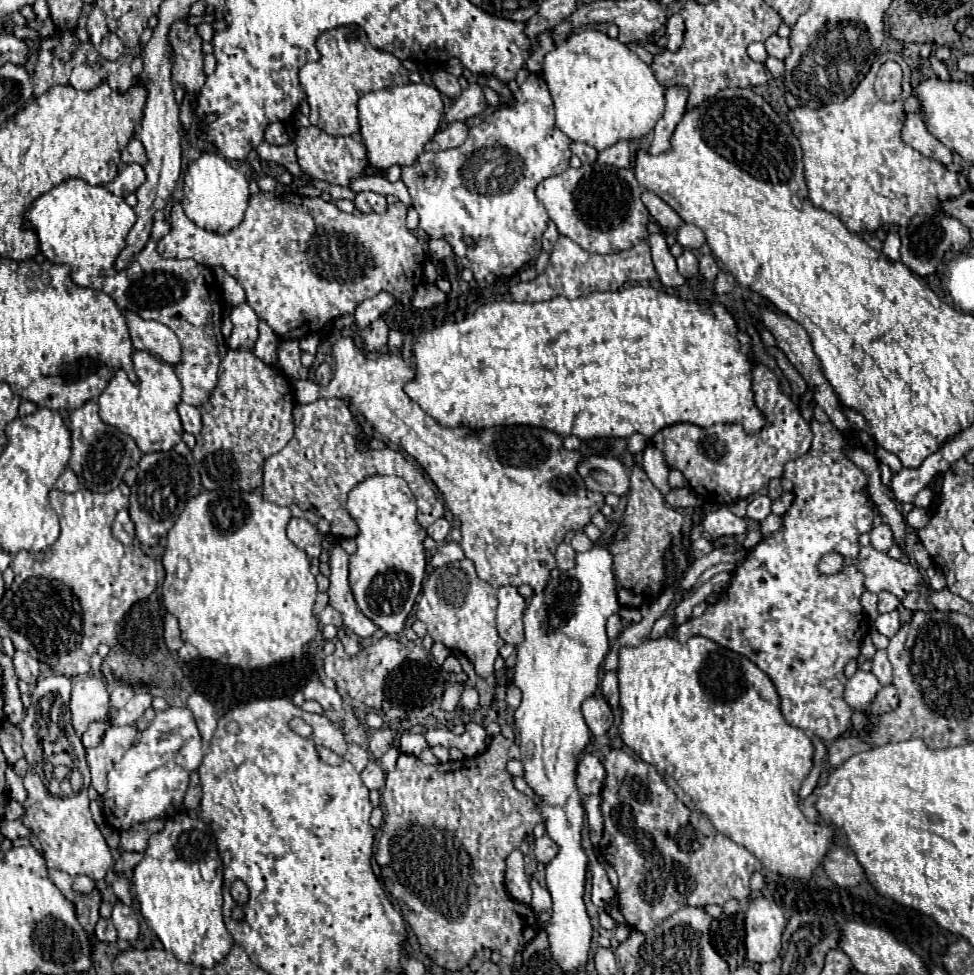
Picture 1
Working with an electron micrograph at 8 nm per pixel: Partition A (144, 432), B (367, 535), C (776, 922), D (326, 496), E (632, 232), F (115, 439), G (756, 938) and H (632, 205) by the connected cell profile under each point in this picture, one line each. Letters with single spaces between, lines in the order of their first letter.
A
B
C G
D
E H
F

